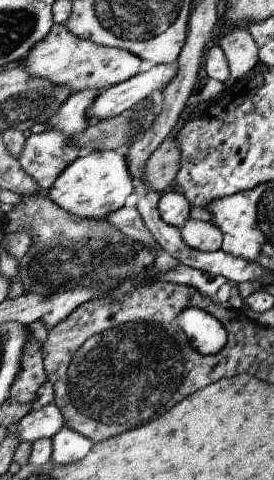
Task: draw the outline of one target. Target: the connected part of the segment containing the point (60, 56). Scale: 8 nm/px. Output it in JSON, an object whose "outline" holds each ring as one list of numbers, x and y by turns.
{"outline":[[53,23,48,33,36,42,16,62,30,78,48,80,53,86,67,86,70,94,84,90,103,90,126,81,138,73,141,59,122,48,101,46,90,40,83,40,70,33,64,23]]}

